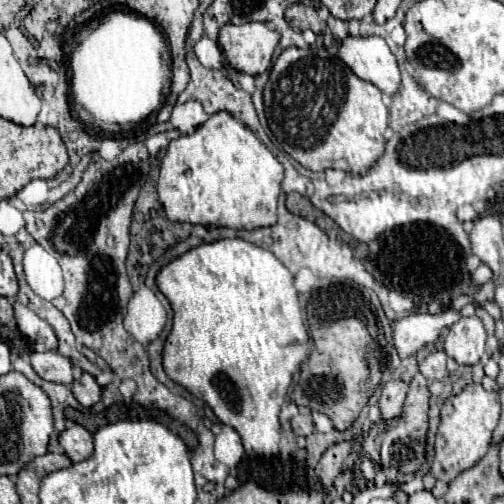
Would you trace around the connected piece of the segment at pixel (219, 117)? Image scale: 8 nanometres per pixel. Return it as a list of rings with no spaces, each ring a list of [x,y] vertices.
[[[228,112],[212,114],[194,134],[168,144],[160,166],[158,200],[172,222],[254,230],[276,224],[282,164],[258,136]]]

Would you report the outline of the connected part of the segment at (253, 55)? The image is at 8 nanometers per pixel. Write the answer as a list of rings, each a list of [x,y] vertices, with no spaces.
[[[248,22],[242,26],[226,24],[220,28],[218,44],[228,64],[244,74],[258,76],[268,70],[280,34],[264,22]]]

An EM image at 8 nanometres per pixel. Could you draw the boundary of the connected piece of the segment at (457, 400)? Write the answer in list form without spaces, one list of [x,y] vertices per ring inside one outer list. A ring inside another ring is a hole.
[[[468,384],[460,394],[450,396],[440,408],[440,426],[434,442],[434,460],[430,472],[436,480],[452,482],[460,472],[472,468],[486,452],[492,432],[500,418],[498,392],[486,392],[482,384]]]

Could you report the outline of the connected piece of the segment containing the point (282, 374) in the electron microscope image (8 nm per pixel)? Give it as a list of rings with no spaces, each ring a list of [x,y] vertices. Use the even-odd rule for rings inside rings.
[[[232,238],[188,250],[182,258],[164,266],[156,282],[174,308],[172,332],[164,344],[164,370],[168,376],[192,396],[204,400],[222,424],[232,426],[240,434],[250,458],[270,460],[278,456],[280,408],[286,400],[294,370],[308,356],[310,342],[294,290],[294,276],[272,252]]]

